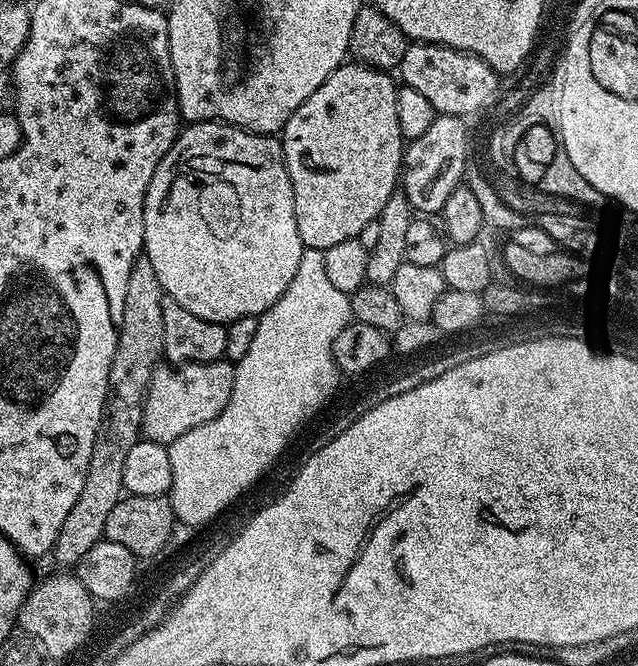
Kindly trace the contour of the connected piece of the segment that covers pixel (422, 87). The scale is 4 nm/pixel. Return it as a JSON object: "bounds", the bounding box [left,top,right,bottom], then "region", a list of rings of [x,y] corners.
{"bounds":[398,43,498,118],"region":[[[409,43],[398,69],[403,87],[418,90],[441,116],[468,118],[471,112],[484,108],[496,96],[498,74],[482,58],[459,52],[441,44]]]}

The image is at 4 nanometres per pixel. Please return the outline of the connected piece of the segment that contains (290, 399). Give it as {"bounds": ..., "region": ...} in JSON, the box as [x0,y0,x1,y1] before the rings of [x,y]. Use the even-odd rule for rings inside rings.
{"bounds":[167,248,354,529],"region":[[[305,248],[302,262],[298,262],[298,271],[290,286],[286,286],[282,298],[258,317],[250,350],[235,361],[233,393],[226,408],[213,421],[194,426],[167,445],[172,471],[172,512],[181,525],[203,529],[221,513],[227,513],[233,507],[231,504],[251,484],[258,483],[260,475],[283,454],[292,435],[335,394],[342,373],[332,354],[334,342],[354,319],[350,296],[326,278],[324,251],[322,248]]]}

